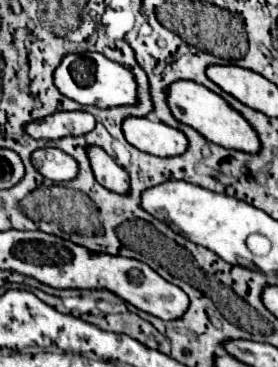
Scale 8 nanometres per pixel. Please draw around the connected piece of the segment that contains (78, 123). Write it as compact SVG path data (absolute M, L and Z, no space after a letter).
M54 112L50 116L44 116L40 120L28 122L24 126L24 132L30 134L32 138L44 138L44 140L56 140L56 138L64 138L64 136L80 136L86 134L94 128L96 120L92 114L88 112Z

